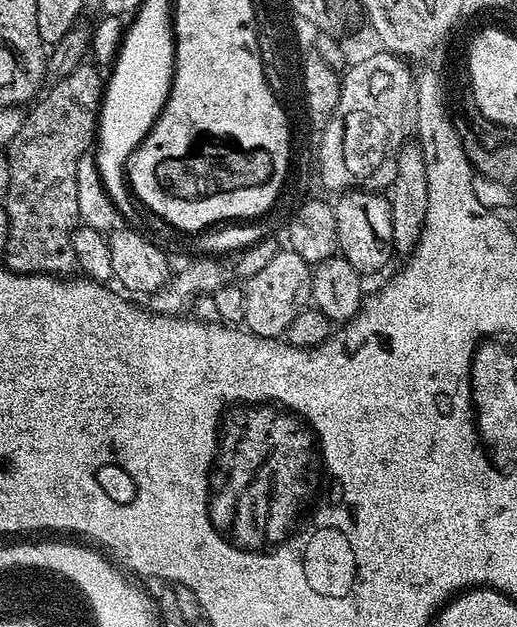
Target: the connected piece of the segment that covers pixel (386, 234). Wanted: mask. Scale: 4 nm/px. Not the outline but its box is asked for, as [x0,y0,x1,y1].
[333,191,395,275]

